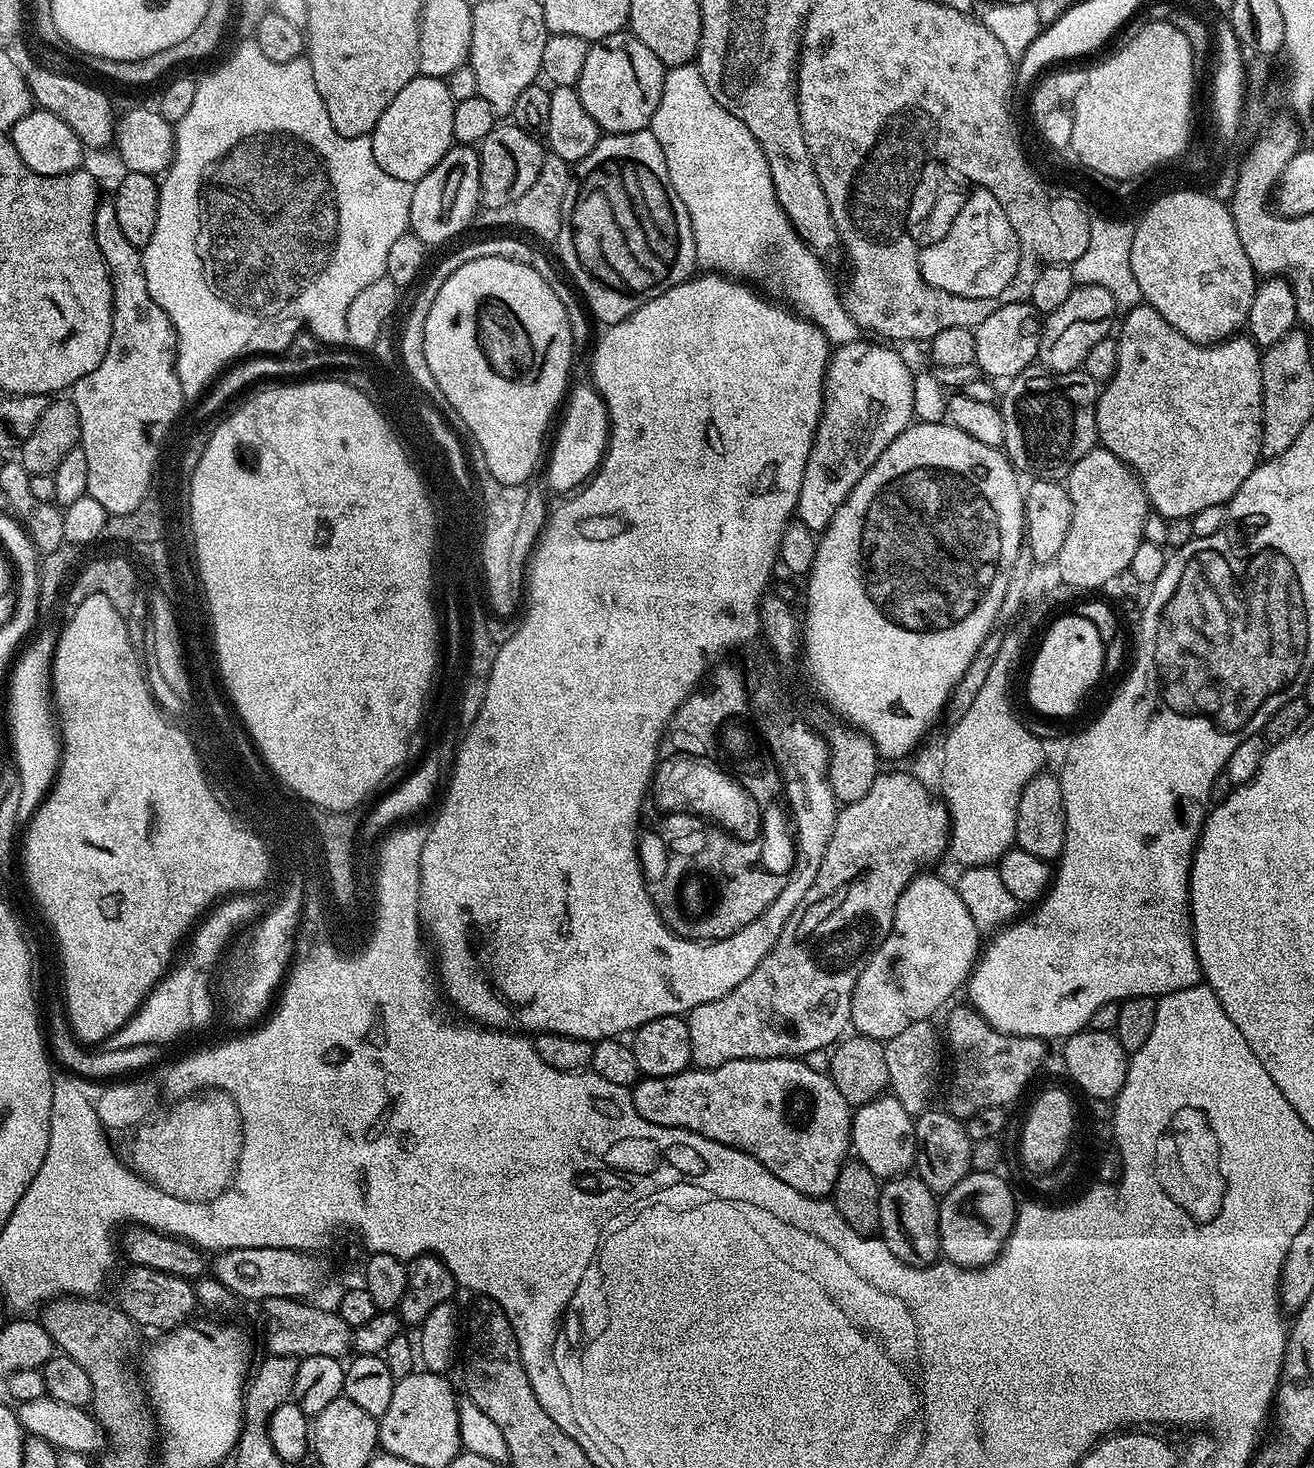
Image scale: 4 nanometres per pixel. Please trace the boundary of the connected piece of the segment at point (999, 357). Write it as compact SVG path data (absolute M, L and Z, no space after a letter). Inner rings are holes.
M1031 302L1007 304L994 310L994 314L990 314L990 318L977 324L974 329L976 333L976 367L985 377L1001 380L1000 382L1007 382L1020 372L1029 371L1037 363L1040 354L1041 327L1041 313L1037 312Z

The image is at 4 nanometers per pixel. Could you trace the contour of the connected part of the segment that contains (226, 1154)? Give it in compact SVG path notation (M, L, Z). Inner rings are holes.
M204 1090L201 1093L201 1096L189 1095L184 1098L189 1100L174 1105L161 1120L156 1118L151 1121L152 1178L148 1184L154 1186L154 1190L161 1191L169 1200L177 1200L180 1204L189 1204L191 1207L215 1206L224 1200L226 1190L232 1186L244 1141L242 1118L234 1098L219 1090Z

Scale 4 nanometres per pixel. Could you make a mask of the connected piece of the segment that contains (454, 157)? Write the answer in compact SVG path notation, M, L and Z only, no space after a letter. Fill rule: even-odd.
M456 144L426 174L416 181L410 202L410 231L426 246L440 244L451 236L456 236L472 220L480 203L480 154L475 147Z

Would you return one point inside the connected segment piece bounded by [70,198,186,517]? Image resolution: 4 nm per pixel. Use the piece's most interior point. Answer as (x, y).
(133, 395)

